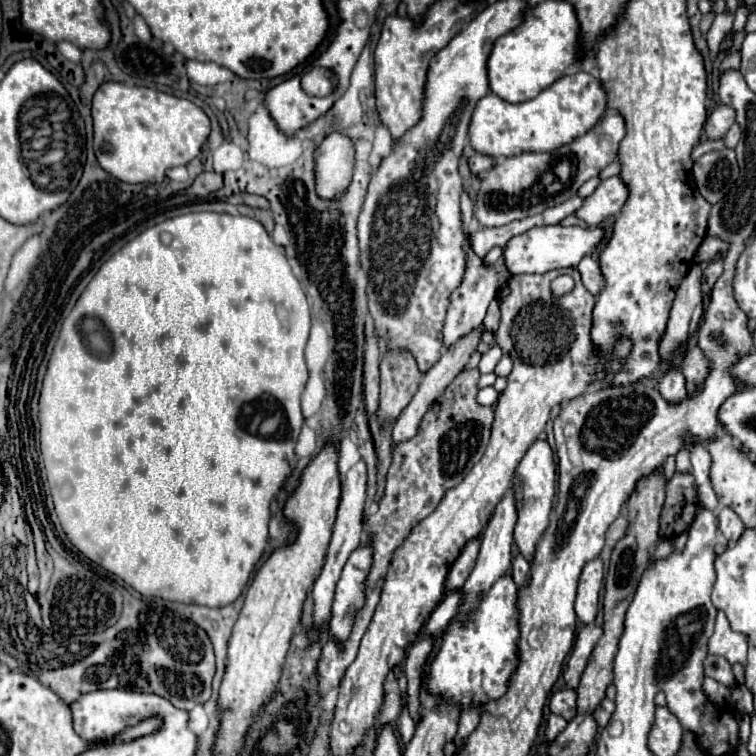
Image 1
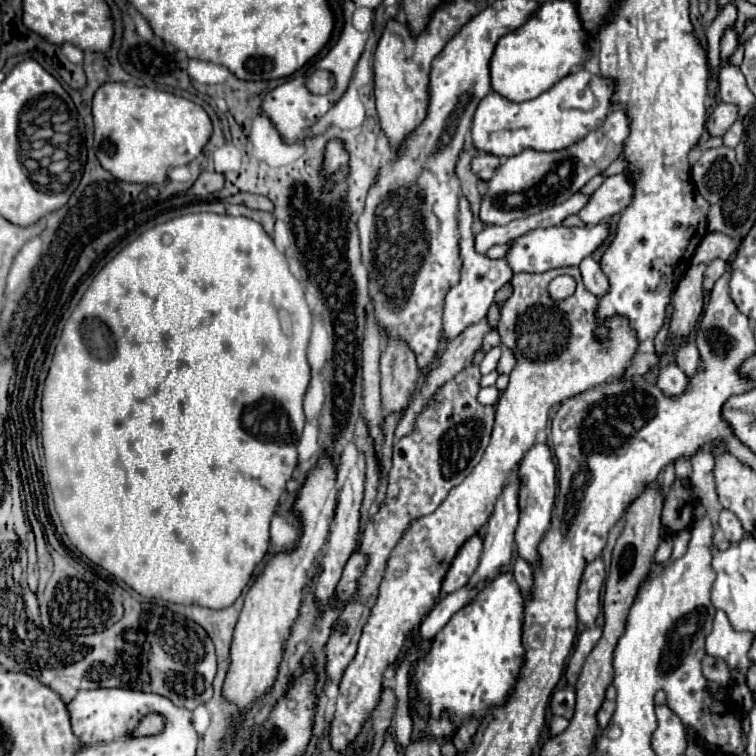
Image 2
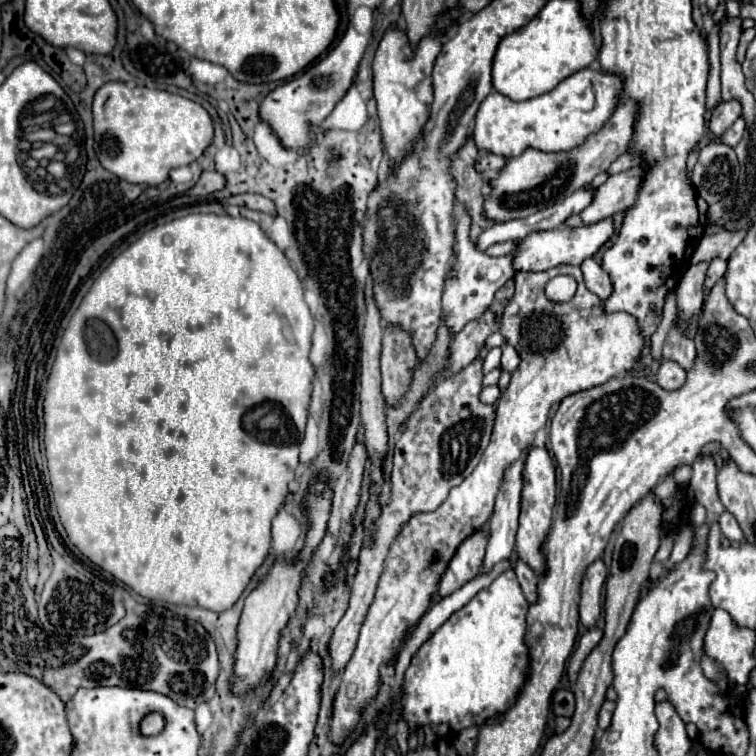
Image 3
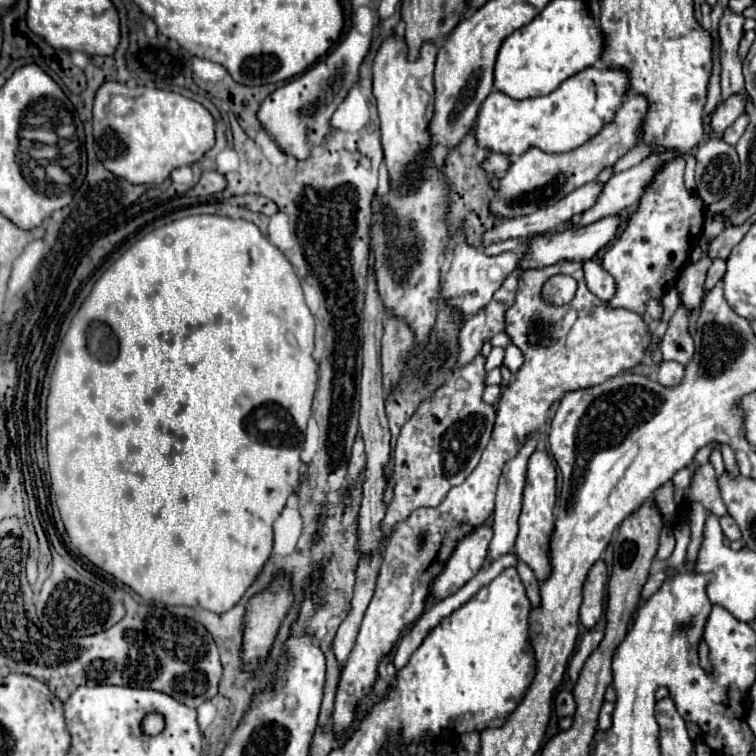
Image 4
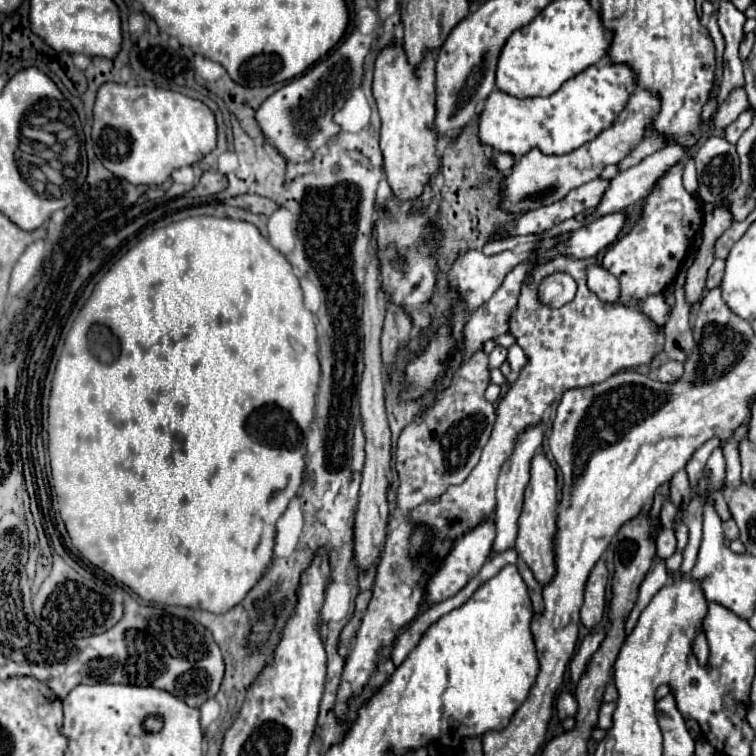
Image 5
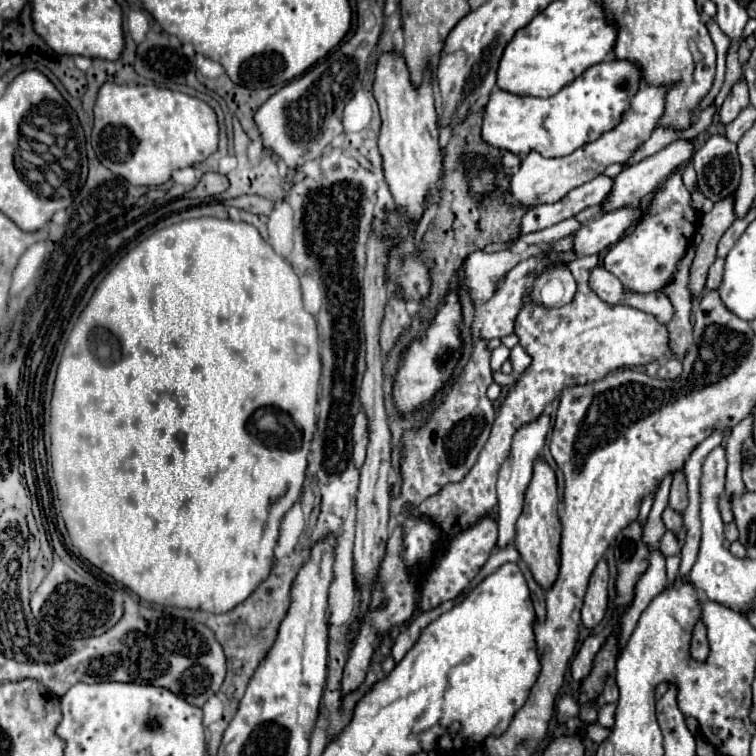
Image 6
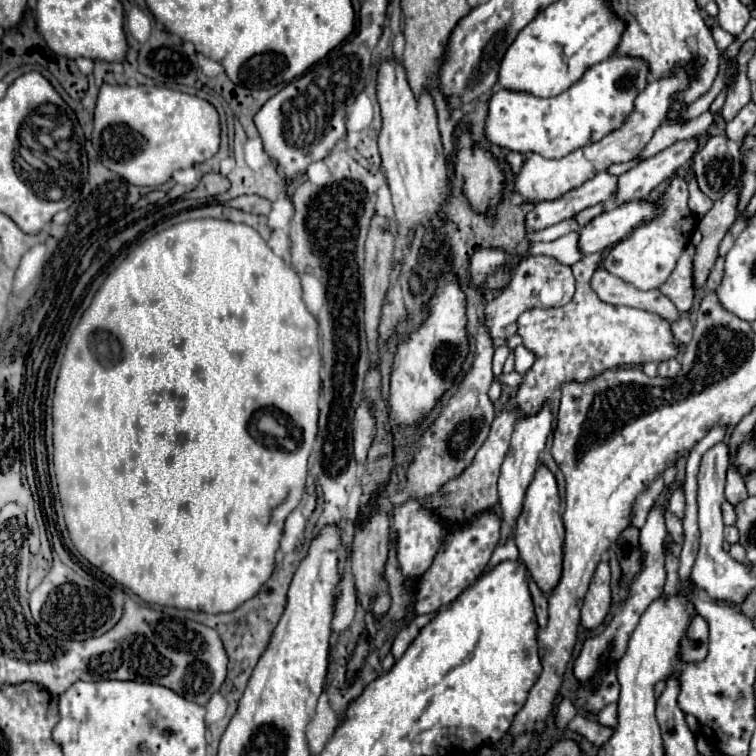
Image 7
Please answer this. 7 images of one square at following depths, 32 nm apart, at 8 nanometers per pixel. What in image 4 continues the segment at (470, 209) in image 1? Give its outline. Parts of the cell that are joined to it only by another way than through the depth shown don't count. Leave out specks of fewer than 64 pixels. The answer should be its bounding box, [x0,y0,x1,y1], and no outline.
[442,228,520,326]

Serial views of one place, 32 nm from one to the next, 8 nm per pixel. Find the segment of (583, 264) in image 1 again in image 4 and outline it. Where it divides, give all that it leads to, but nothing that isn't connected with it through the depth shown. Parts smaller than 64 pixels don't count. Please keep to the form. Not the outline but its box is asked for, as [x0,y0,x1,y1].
[584,260,616,302]

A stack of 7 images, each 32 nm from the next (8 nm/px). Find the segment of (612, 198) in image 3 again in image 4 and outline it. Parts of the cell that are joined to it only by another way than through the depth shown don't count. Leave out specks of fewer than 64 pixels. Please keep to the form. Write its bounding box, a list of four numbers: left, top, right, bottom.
[580,152,676,226]

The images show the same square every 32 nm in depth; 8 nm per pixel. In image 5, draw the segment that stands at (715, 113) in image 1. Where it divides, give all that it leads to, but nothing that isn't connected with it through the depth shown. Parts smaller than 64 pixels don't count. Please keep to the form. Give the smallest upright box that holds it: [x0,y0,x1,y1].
[712,88,748,130]

